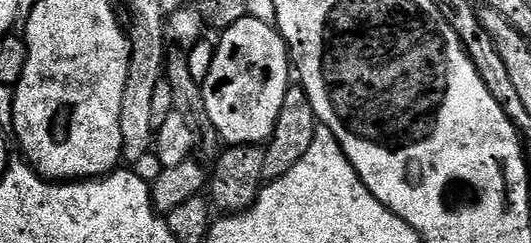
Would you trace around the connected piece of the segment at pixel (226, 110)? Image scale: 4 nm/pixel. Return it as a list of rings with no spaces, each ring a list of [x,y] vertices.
[[[248,16],[237,20],[237,24],[233,24],[229,29],[222,31],[218,35],[218,38],[212,67],[209,68],[208,78],[202,84],[203,95],[205,96],[205,112],[209,112],[209,120],[213,124],[213,128],[217,128],[219,137],[224,143],[233,146],[254,146],[256,144],[266,143],[271,135],[275,133],[275,121],[279,119],[279,113],[285,104],[285,92],[287,91],[287,87],[292,85],[293,82],[293,66],[289,61],[289,51],[286,42],[283,40],[283,35],[279,33],[278,29],[272,23],[262,22]]]

